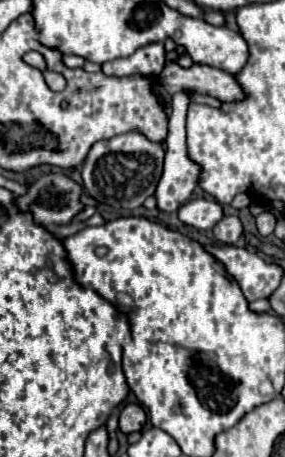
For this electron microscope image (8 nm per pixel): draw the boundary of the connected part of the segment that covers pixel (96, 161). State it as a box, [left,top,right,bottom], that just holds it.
[82,133,164,211]

